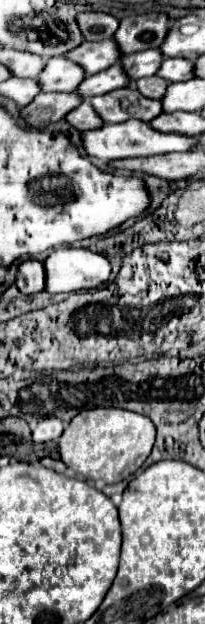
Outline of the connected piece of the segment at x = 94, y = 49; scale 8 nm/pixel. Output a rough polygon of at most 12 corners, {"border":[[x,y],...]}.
{"border":[[113,40],[83,42],[67,52],[85,74],[121,60]]}

